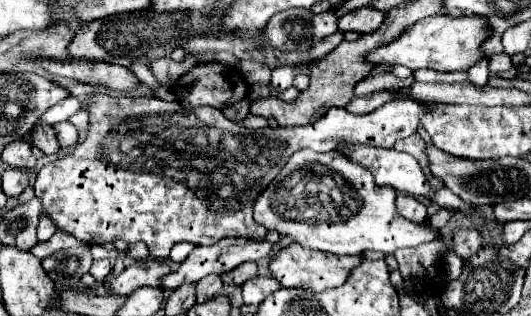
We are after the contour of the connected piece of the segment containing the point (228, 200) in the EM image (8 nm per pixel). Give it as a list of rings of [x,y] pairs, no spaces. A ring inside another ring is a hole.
[[[95,93],[87,107],[89,131],[85,141],[69,155],[39,169],[35,195],[41,199],[41,217],[49,217],[59,231],[89,245],[103,245],[115,239],[125,243],[145,241],[153,259],[169,259],[171,247],[181,241],[211,245],[223,237],[263,239],[267,229],[251,217],[251,203],[255,203],[259,191],[275,179],[295,151],[305,147],[331,151],[341,143],[391,149],[397,139],[405,139],[417,131],[419,115],[423,115],[425,107],[425,103],[415,103],[413,99],[391,99],[371,115],[351,115],[341,107],[331,107],[311,125],[253,131],[229,121],[217,107],[193,109],[157,97],[135,99]]]

